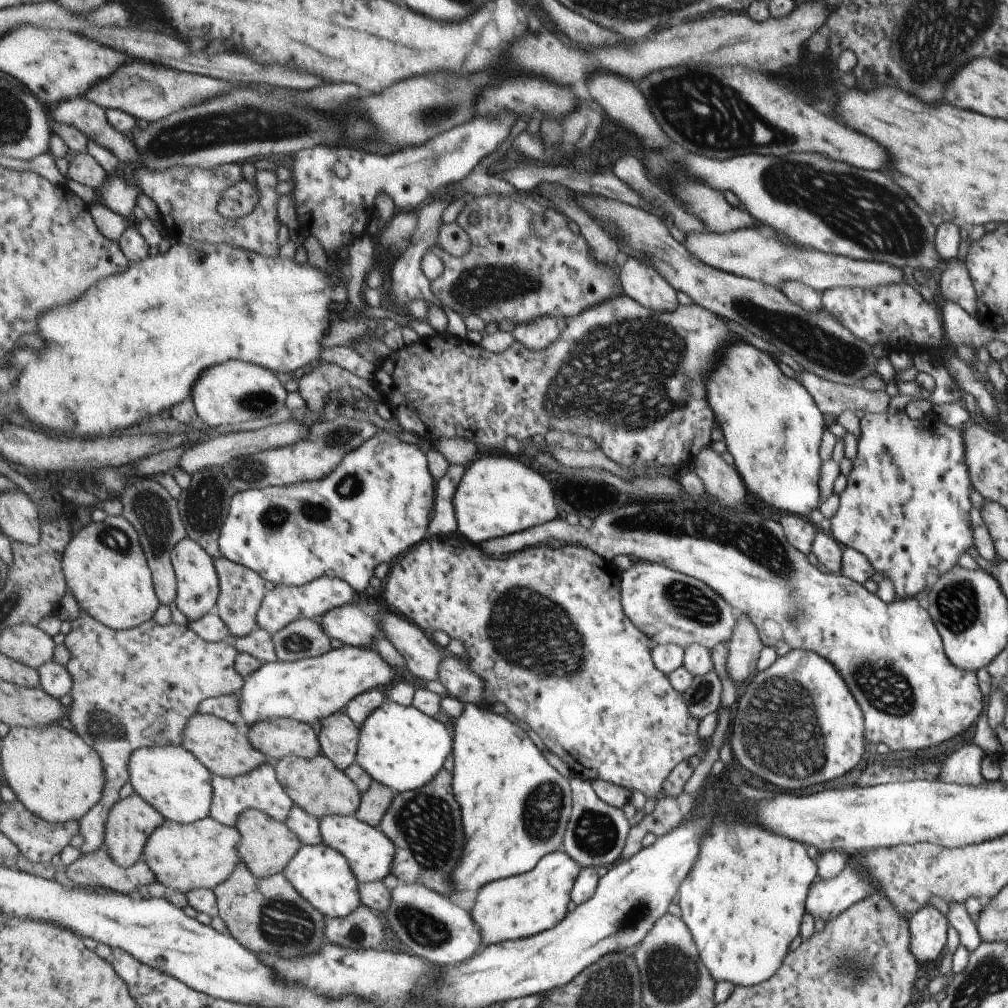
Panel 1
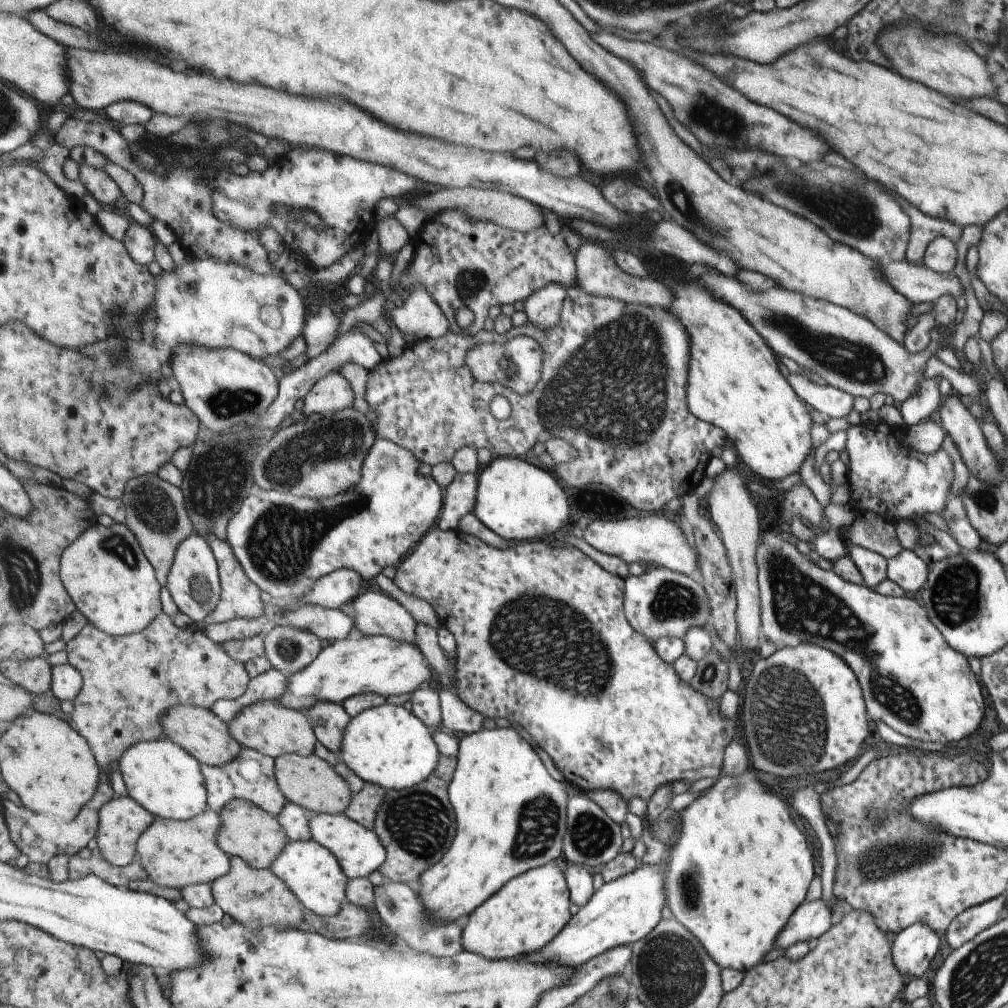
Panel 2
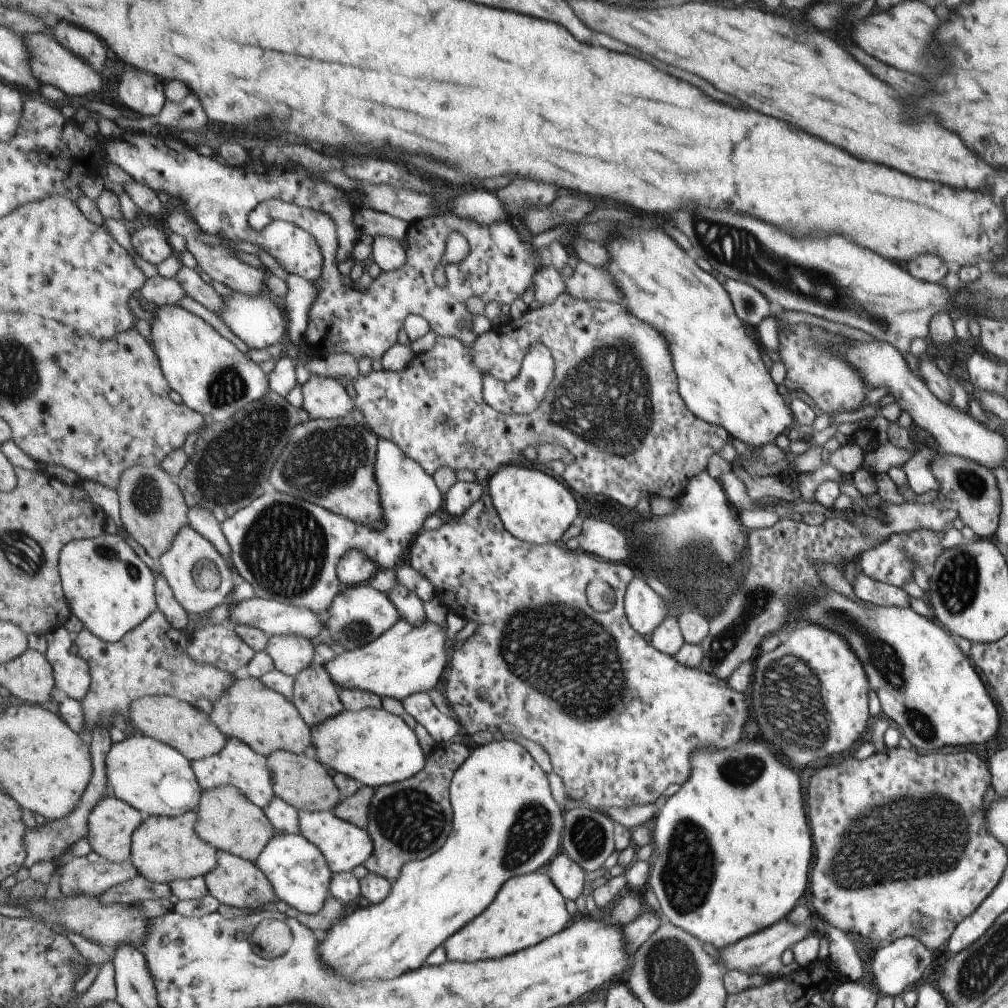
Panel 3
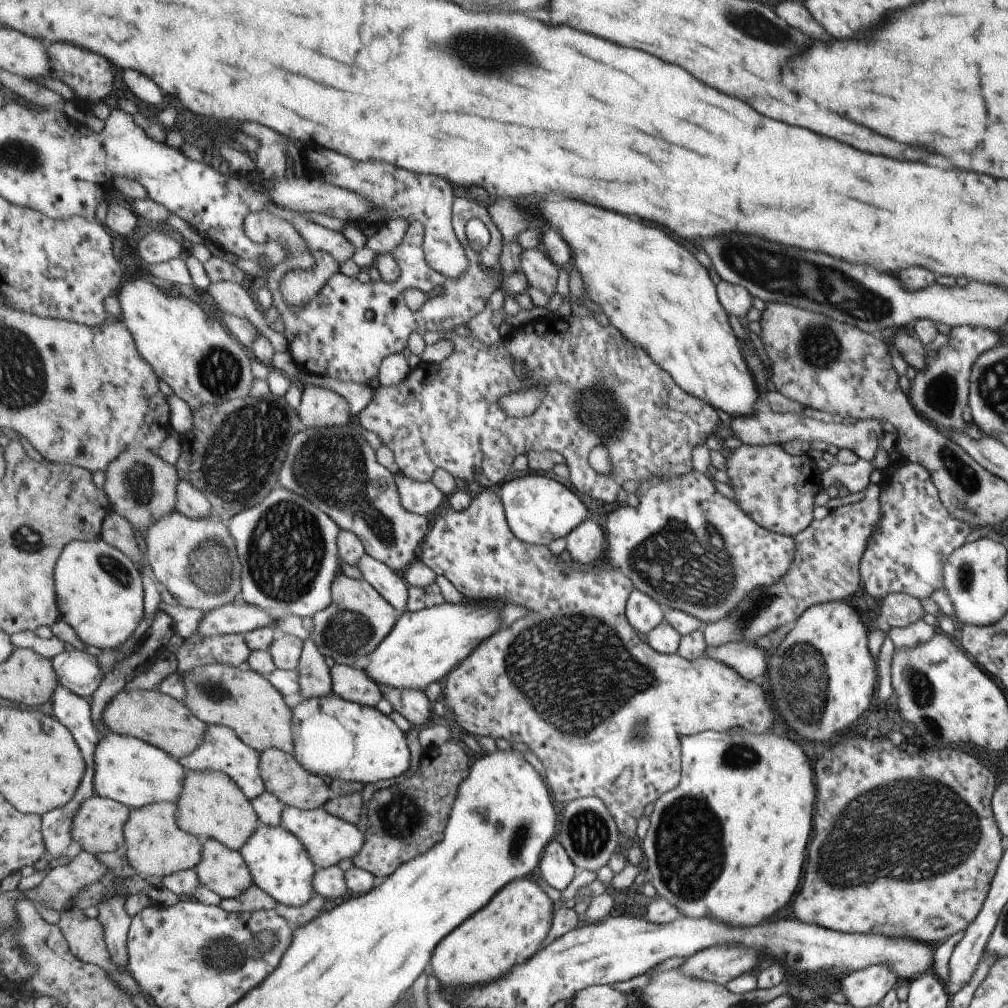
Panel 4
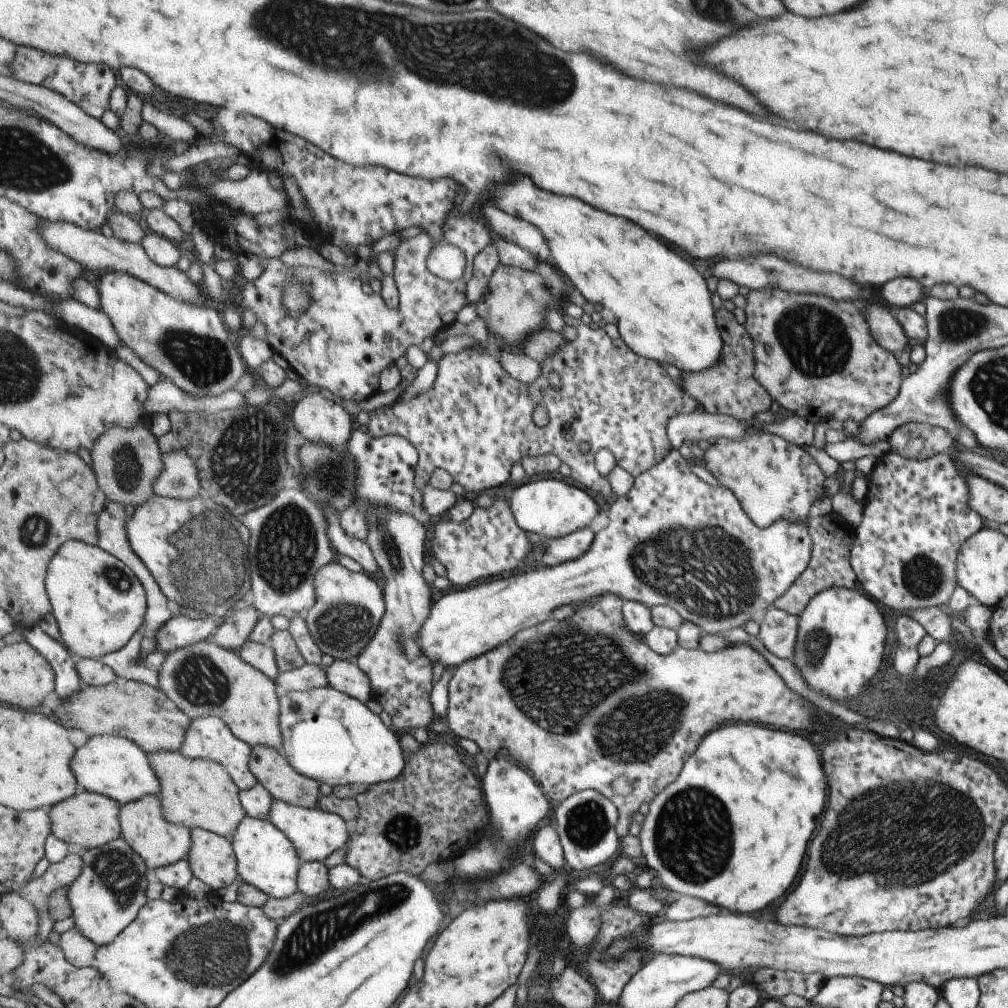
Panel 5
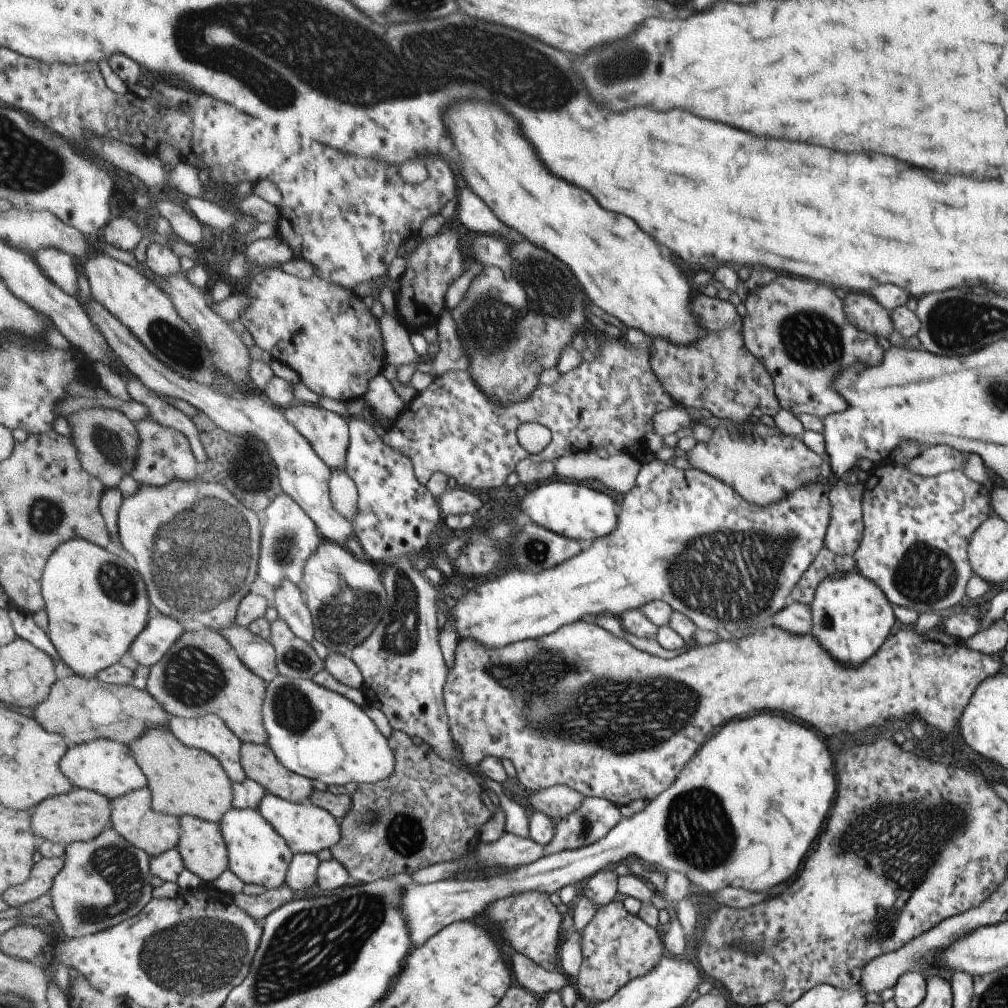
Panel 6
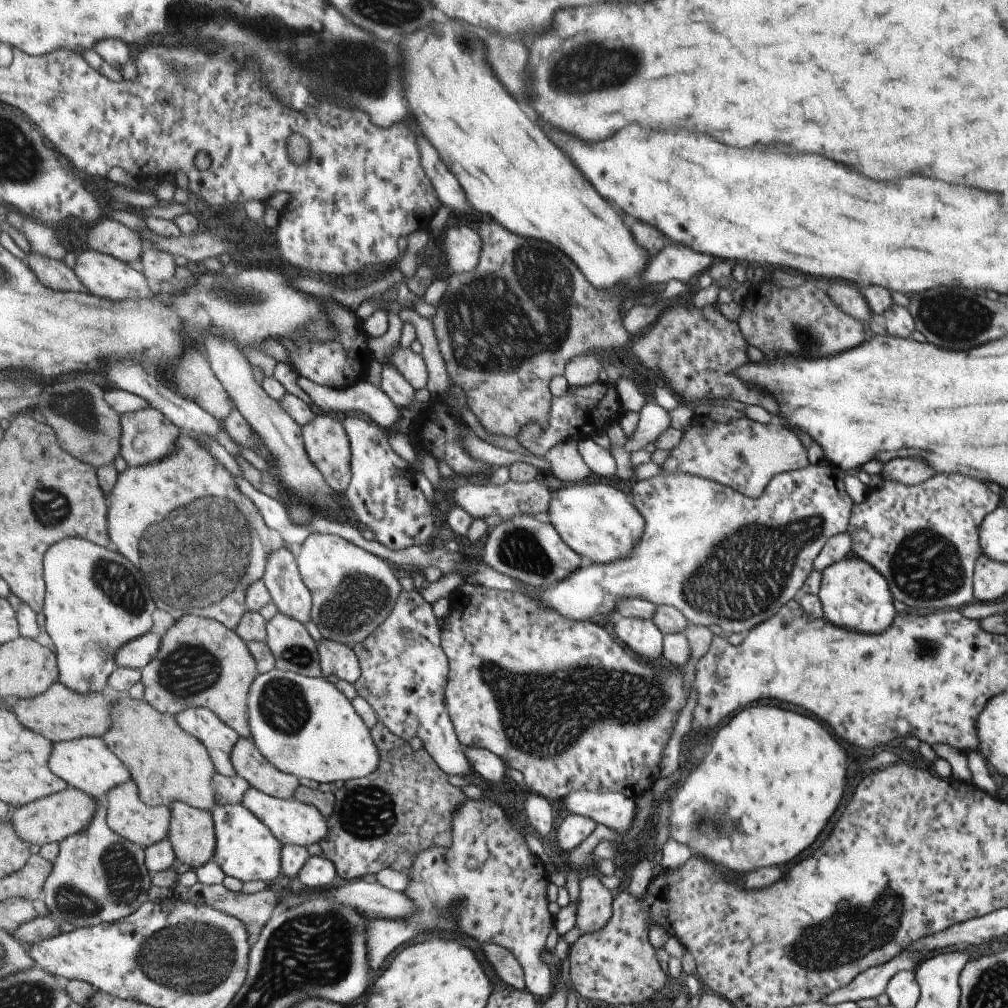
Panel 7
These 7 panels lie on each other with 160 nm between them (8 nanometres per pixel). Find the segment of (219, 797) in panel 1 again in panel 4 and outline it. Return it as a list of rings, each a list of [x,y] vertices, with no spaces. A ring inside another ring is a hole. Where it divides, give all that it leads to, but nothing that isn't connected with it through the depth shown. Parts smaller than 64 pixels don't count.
[[[208,725],[204,739],[191,754],[179,759],[186,769],[196,771],[216,770],[225,772],[244,789],[250,800],[261,796],[266,786],[260,771],[260,752],[249,746],[237,733],[225,725]]]

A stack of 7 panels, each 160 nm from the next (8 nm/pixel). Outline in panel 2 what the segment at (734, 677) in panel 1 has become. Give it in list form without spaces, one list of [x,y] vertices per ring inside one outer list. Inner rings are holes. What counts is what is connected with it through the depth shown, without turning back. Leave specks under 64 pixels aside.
[[[735,467],[724,468],[723,474],[715,480],[709,491],[707,506],[709,506],[709,518],[712,524],[717,526],[721,542],[723,543],[727,560],[731,564],[733,586],[736,596],[735,620],[736,631],[740,634],[742,646],[753,650],[758,648],[761,639],[760,630],[760,602],[758,595],[758,582],[756,576],[755,549],[760,539],[759,516],[757,508],[747,490],[747,485],[739,478]]]

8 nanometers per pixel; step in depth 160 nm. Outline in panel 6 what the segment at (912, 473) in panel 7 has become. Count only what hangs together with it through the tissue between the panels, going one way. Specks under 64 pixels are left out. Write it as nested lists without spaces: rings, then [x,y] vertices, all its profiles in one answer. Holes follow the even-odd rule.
[[[933,445],[925,447],[902,467],[917,476],[932,477],[944,472],[963,470],[965,461],[961,460],[959,452],[953,452],[953,448]]]

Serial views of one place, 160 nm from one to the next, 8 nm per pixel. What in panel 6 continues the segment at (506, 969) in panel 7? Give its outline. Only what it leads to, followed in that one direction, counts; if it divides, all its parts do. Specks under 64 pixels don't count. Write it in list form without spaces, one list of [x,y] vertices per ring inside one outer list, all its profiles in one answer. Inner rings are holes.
[[[513,951],[510,958],[518,984],[529,989],[532,993],[545,995],[552,990],[559,992],[563,986],[571,986],[567,974],[563,971],[554,973],[543,969],[542,966],[519,951]]]

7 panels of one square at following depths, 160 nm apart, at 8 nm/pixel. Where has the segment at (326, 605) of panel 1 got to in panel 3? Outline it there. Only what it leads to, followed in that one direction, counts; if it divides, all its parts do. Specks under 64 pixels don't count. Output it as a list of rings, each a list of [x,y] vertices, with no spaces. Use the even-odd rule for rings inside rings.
[[[359,549],[347,552],[338,568],[341,587],[363,584],[379,570],[378,564]]]

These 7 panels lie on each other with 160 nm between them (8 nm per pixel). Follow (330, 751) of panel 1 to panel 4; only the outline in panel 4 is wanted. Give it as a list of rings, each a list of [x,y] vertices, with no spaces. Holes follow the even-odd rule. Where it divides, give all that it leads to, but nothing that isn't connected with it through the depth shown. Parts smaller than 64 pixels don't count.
[[[312,638],[304,641],[304,654],[299,668],[301,696],[303,699],[310,699],[332,695],[332,668],[329,668],[325,655]]]

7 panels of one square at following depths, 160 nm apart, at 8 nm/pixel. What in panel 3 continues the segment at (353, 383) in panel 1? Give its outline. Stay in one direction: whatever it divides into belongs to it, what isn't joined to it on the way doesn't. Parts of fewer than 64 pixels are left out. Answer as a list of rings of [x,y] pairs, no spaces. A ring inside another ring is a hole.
[[[313,375],[303,386],[302,392],[302,408],[305,412],[309,412],[309,419],[336,419],[346,417],[351,410],[355,408],[354,396],[350,387],[347,389],[341,387],[333,377],[323,377]]]

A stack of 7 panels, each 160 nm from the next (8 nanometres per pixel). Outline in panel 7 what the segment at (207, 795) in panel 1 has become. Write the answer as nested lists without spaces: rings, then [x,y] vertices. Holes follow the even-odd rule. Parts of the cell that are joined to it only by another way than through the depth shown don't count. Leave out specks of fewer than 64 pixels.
[[[85,737],[69,742],[60,742],[53,748],[49,768],[56,776],[65,780],[69,787],[83,790],[94,798],[109,794],[113,788],[133,780],[133,772],[123,764],[123,760],[108,748],[103,737]]]

